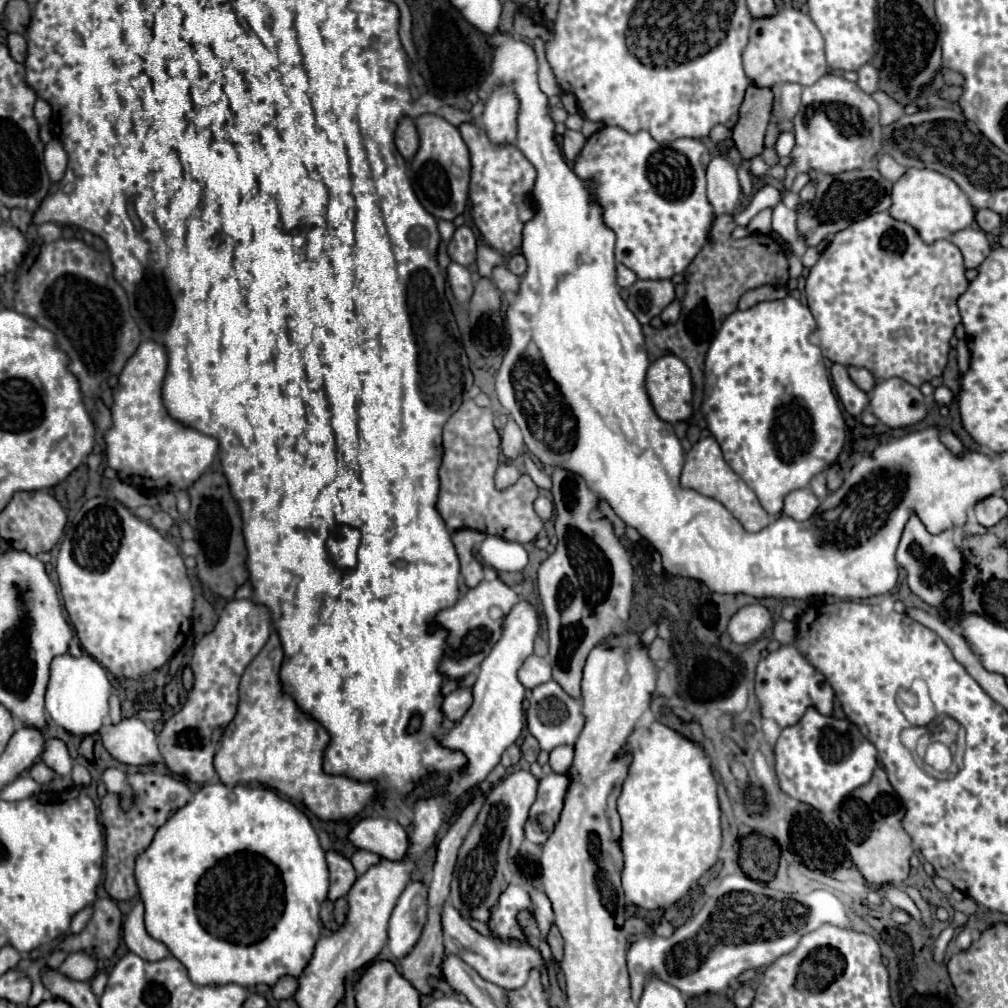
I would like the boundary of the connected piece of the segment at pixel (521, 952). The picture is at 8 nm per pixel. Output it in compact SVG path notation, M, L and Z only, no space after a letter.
M447 902L443 904L443 916L441 916L441 928L443 928L443 940L445 940L445 950L449 954L459 956L461 960L465 960L481 978L501 986L501 988L519 988L525 984L527 974L533 966L543 966L543 958L541 954L527 946L521 944L503 944L503 942L493 942L491 938L481 936L479 932L475 932L461 916L459 912Z

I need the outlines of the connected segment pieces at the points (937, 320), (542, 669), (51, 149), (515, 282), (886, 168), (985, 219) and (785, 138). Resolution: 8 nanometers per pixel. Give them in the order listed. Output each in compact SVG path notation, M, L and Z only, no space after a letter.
M877 212L871 214L863 220L857 220L855 224L851 224L849 228L841 230L835 234L833 242L821 252L817 264L809 270L807 282L805 282L805 296L807 296L807 306L811 310L811 314L817 320L817 330L811 334L811 342L815 342L823 356L829 358L831 362L843 364L843 366L857 366L857 368L867 368L877 382L887 380L891 376L899 376L903 380L907 380L909 384L915 384L917 388L923 382L929 382L933 378L941 378L943 370L947 366L947 358L949 358L949 340L955 334L955 326L961 322L959 316L959 308L957 308L957 300L959 296L967 290L967 278L965 278L965 266L963 266L963 256L959 252L959 248L955 244L951 244L949 240L937 240L933 244L925 244L921 240L921 236L917 234L915 228L911 228L905 222L897 222L889 216L889 212Z
M531 654L523 662L523 666L519 670L519 680L521 680L521 684L525 688L535 688L535 686L551 680L551 666L549 666L549 662L545 658L539 658L539 656Z
M51 140L45 146L45 166L51 182L59 182L67 170L67 154L59 140Z
M495 266L493 268L493 278L497 282L497 288L501 292L515 292L519 286L519 276L509 272L505 266Z
M881 156L879 158L879 164L877 164L877 170L881 172L883 178L887 178L891 182L897 182L905 174L907 168L903 168L901 164L897 164L891 156Z
M987 208L977 210L977 212L975 212L975 220L977 220L977 224L981 226L981 230L985 230L985 232L993 232L995 228L1001 226L1001 216L999 216L997 212L987 210Z
M783 132L781 136L779 136L779 140L777 140L777 154L781 156L781 158L785 158L785 156L789 156L791 154L791 148L795 146L795 136L793 136L793 132Z

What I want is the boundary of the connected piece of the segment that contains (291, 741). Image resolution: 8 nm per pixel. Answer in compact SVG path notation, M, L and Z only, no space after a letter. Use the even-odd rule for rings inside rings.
M271 632L265 648L245 668L239 684L239 708L223 732L221 748L213 766L219 780L227 786L257 782L283 796L293 804L305 804L309 812L325 822L347 822L377 794L373 782L363 784L345 776L327 776L323 772L323 752L329 744L325 728L299 710L295 700L281 690L279 668L283 648L279 636Z

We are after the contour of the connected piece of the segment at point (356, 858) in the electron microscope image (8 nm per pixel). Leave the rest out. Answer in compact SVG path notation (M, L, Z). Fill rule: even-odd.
M359 850L359 852L355 852L355 854L353 854L353 858L351 858L351 864L353 864L355 872L361 876L363 872L367 872L367 868L371 868L371 866L379 864L379 860L381 860L381 856L379 856L379 854L373 854L373 852Z

